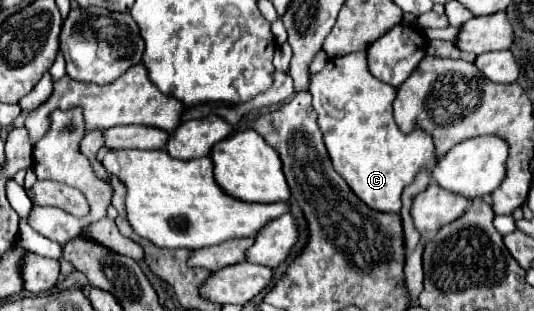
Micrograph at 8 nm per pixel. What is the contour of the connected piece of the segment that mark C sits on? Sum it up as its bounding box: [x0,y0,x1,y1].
[308,52,438,214]

